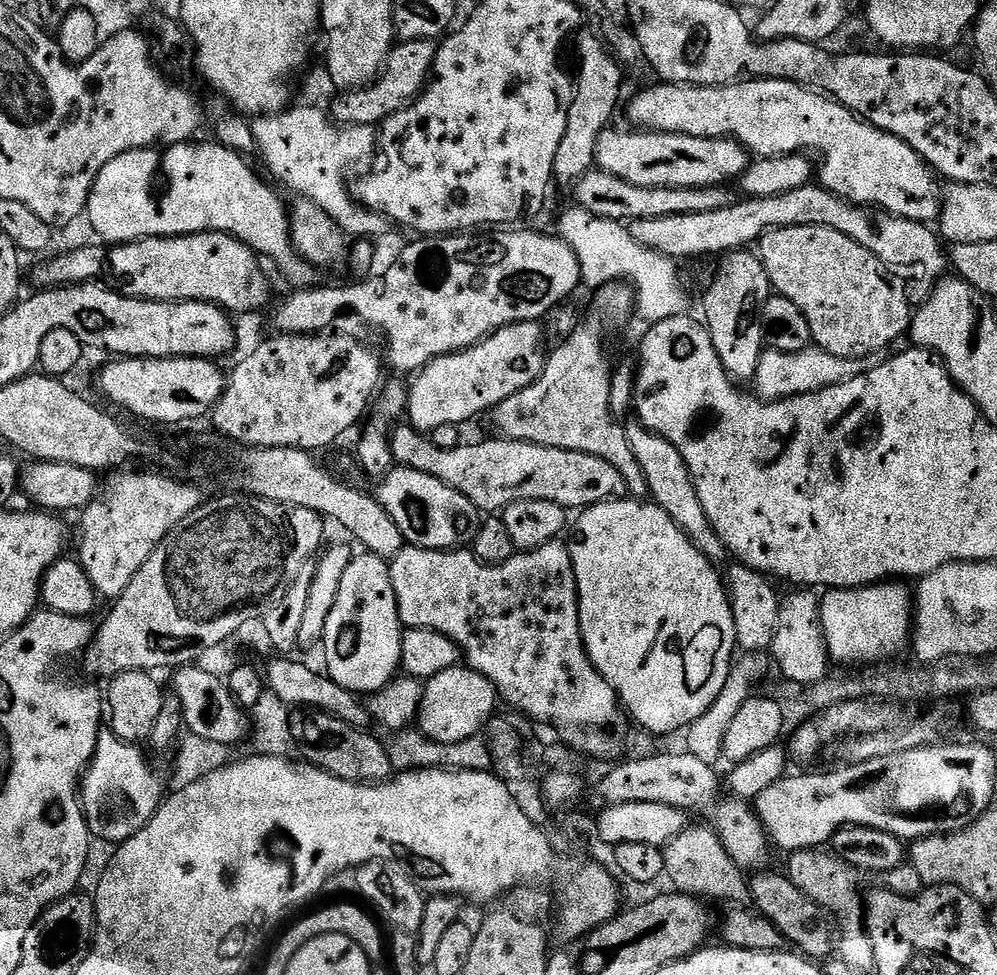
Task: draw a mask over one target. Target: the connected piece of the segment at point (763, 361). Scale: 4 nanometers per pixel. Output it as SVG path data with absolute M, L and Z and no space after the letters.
M815 346L798 352L779 352L777 348L769 347L760 356L754 381L754 387L756 387L754 392L759 399L765 402L821 392L823 388L838 386L850 378L862 375L863 372L869 372L882 366L885 359L884 352L863 356L861 360L851 360L850 358L838 358L838 354L830 354Z

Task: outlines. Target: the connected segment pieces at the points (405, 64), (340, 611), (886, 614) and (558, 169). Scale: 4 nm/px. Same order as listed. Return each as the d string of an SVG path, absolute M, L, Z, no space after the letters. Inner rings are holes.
M406 40L397 43L388 53L388 59L379 76L363 88L345 91L330 107L331 119L337 124L383 125L396 112L407 108L424 91L436 61L438 44L435 40Z
M371 554L363 555L357 555L350 562L350 566L346 566L346 574L342 574L342 586L338 586L338 598L334 602L334 610L330 610L330 618L326 618L326 630L324 631L324 639L322 641L325 664L323 667L326 669L326 675L338 686L342 686L346 690L357 694L371 694L385 688L391 680L397 679L398 673L401 671L402 625L400 623L400 615L398 614L398 606L396 605L396 595L392 589L392 573L390 571L389 561L382 559L380 556L373 556Z
M885 582L883 584L872 584L868 588L833 588L825 591L820 596L820 621L822 622L822 630L824 631L824 641L828 647L829 657L833 661L836 660L840 664L860 664L856 666L876 666L881 662L892 662L886 660L892 660L899 654L903 648L907 649L910 644L910 637L912 635L912 629L914 627L914 596L907 588L907 583L904 582Z
M592 32L579 33L580 36L580 77L574 80L574 95L570 114L566 118L566 134L562 134L562 146L555 155L553 177L559 186L573 187L577 181L595 167L596 147L600 135L609 127L612 115L620 104L620 87L624 84L621 65L608 50L599 35Z

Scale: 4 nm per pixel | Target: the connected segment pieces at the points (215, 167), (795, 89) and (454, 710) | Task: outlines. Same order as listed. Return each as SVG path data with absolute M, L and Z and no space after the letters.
M174 144L167 149L164 156L164 176L168 179L168 189L157 204L148 204L152 196L152 183L156 180L156 171L160 168L160 156L152 148L130 150L126 154L118 154L114 162L106 162L102 166L102 174L92 187L88 199L86 220L101 236L108 246L129 244L132 240L145 240L148 236L192 236L195 232L226 232L237 236L243 244L250 246L257 256L265 261L273 260L280 267L280 272L296 290L311 288L317 283L317 269L300 257L292 244L292 222L289 209L284 208L276 192L247 164L245 157L225 144Z
M741 79L734 84L721 84L718 88L697 88L695 84L669 84L656 82L653 88L640 92L628 108L628 116L635 127L650 132L677 132L694 138L722 140L734 138L748 149L753 157L789 156L792 152L807 153L813 148L824 156L824 165L818 168L818 183L834 194L846 198L851 204L871 206L901 216L907 220L932 222L942 211L942 188L928 163L906 142L894 138L873 124L860 119L855 112L843 108L831 96L813 92L794 82L785 80Z
M467 666L442 670L442 674L434 674L434 678L424 684L418 728L434 742L462 742L485 731L488 721L497 711L496 704L496 687L482 674Z

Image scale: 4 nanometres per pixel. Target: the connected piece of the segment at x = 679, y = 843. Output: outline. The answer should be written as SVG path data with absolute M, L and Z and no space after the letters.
M690 826L664 848L664 870L667 879L672 879L671 887L685 896L703 898L705 901L725 900L728 906L751 905L749 877L744 869L736 865L734 858L726 854L722 842L711 827L703 827Z

